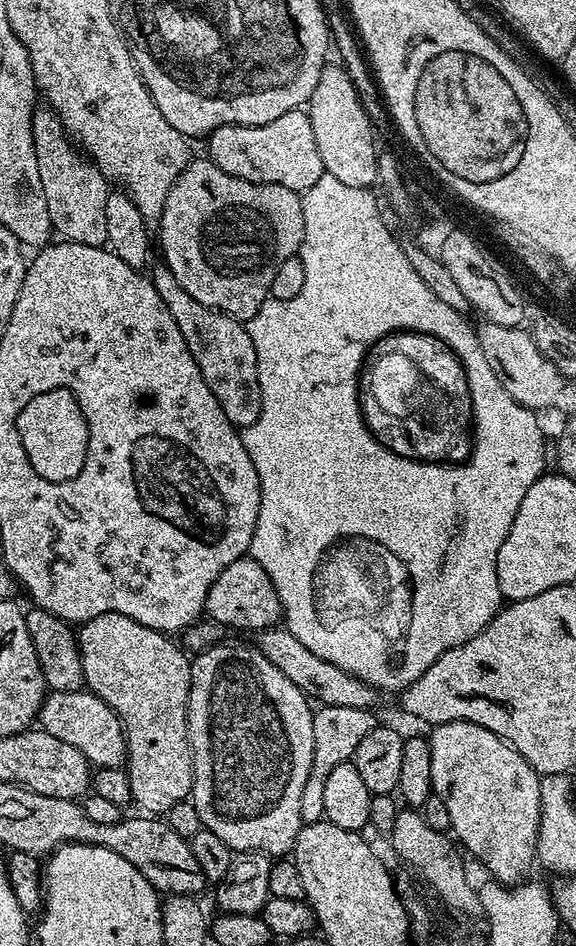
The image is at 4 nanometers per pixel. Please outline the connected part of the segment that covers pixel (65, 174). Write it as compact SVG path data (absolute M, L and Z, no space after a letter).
M40 106L32 114L34 154L38 158L38 178L46 198L46 210L50 210L50 222L55 235L82 246L105 247L106 198L109 181L65 132L59 115L47 106Z

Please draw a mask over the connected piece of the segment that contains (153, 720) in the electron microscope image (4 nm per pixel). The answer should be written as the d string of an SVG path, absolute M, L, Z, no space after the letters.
M113 612L84 621L79 625L78 639L87 690L108 703L124 727L132 804L148 814L167 814L170 806L178 806L178 802L192 795L192 744L188 741L188 695L192 677L189 653L165 633L142 626L142 622L134 622L134 618L126 618L126 614Z

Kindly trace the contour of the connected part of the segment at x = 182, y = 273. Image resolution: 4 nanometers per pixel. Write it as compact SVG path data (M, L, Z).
M196 158L189 159L186 170L182 170L182 174L174 182L174 186L166 198L166 206L162 210L162 218L158 221L158 228L160 228L158 252L164 255L164 260L162 260L163 267L168 268L170 274L174 274L174 278L178 278L178 286L182 286L182 290L186 290L186 294L190 294L190 298L194 298L194 302L202 302L202 306L212 308L215 312L224 312L238 321L247 322L250 318L254 318L254 314L258 314L258 310L262 310L264 303L270 299L272 283L274 282L274 270L278 270L278 266L282 266L282 262L286 262L286 258L299 253L304 241L303 205L304 201L301 193L294 190L286 190L286 186L246 182L246 178L234 178L234 174L226 174L226 170L218 167L213 160L207 158L201 158L201 160L196 160Z

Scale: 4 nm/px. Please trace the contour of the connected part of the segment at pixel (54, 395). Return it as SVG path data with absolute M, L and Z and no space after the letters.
M50 390L38 394L22 408L18 416L18 434L21 435L22 446L26 449L30 464L50 482L72 481L81 473L85 465L86 445L89 430L76 398L61 390Z

